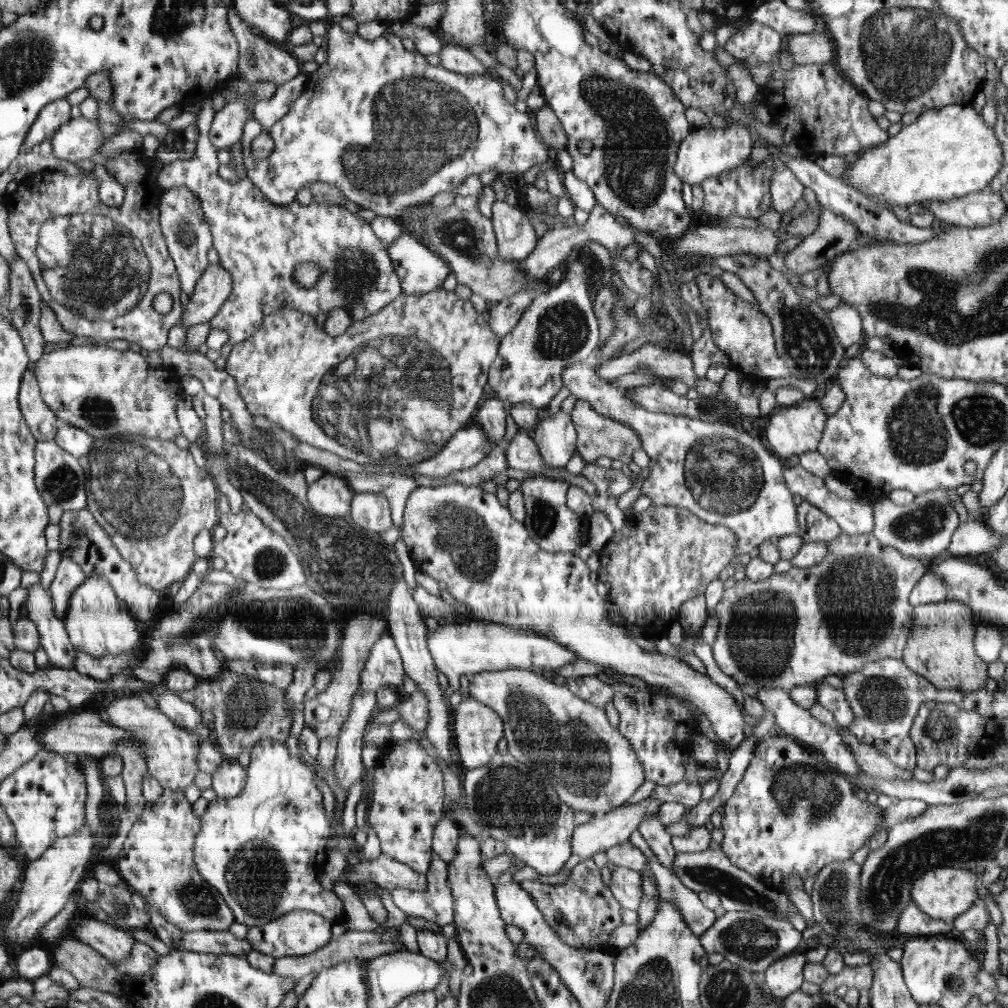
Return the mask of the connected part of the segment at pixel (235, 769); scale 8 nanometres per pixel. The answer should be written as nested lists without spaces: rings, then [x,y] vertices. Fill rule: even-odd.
[[[226,759],[220,764],[220,768],[212,776],[212,789],[217,797],[224,799],[236,798],[244,790],[247,782],[247,770],[238,761]]]

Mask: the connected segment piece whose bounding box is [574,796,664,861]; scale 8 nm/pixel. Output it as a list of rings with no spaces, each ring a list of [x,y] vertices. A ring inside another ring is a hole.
[[[650,796],[638,804],[630,804],[624,808],[618,807],[603,815],[593,816],[588,824],[582,824],[577,828],[574,836],[574,856],[578,856],[581,861],[592,859],[596,853],[606,852],[612,846],[628,842],[631,834],[640,828],[642,821],[650,820],[650,818],[658,819],[658,810],[662,804],[664,804],[662,801],[652,799]]]

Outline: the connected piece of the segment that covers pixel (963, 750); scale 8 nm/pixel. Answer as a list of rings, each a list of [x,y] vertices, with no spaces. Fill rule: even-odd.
[[[936,701],[922,703],[909,735],[916,749],[917,767],[928,772],[933,772],[938,765],[948,765],[950,770],[962,767],[969,759],[968,756],[991,751],[1003,738],[996,718],[979,715],[974,710],[961,709],[955,703]]]

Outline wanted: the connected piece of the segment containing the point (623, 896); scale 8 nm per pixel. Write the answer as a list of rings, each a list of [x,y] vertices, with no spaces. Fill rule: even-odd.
[[[611,866],[611,868],[609,889],[614,899],[626,909],[637,911],[645,898],[643,884],[640,884],[640,874],[624,866]]]

